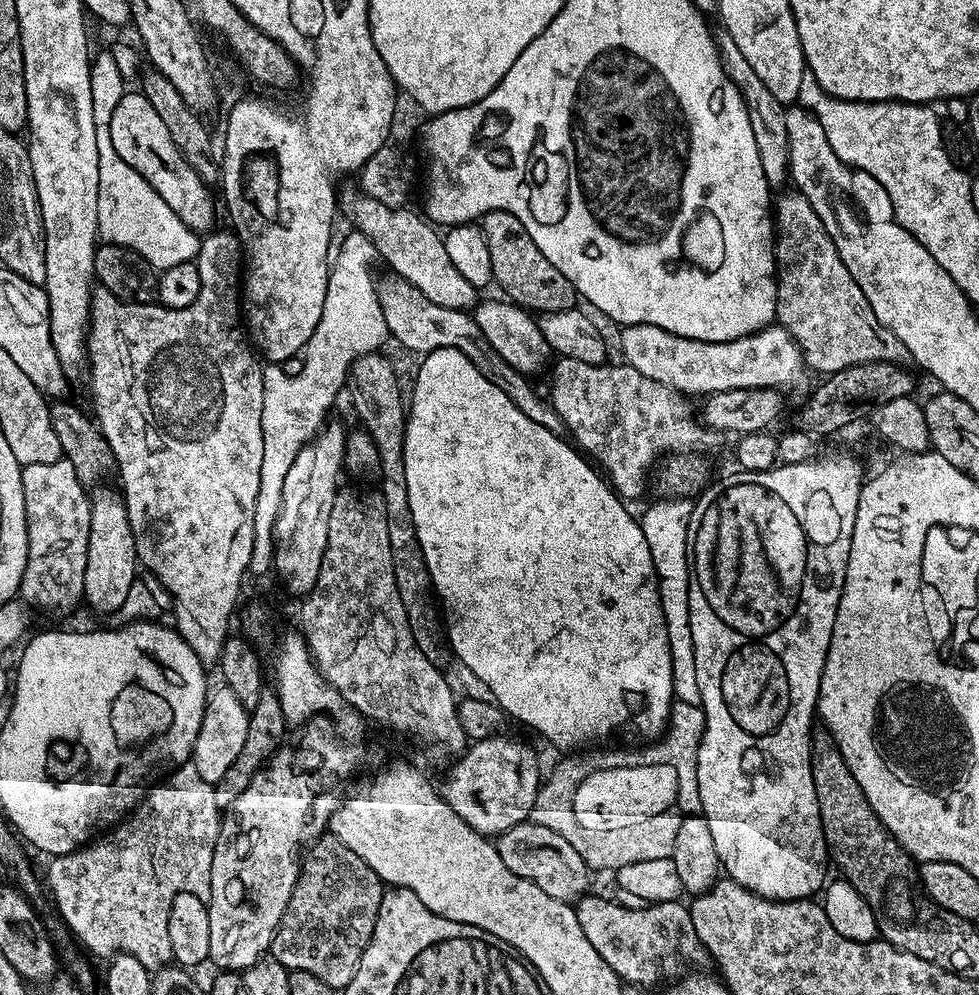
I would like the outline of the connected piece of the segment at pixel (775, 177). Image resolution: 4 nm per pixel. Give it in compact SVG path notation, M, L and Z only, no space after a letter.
M717 31L715 37L716 46L720 49L720 60L724 63L728 78L742 94L746 114L750 114L750 130L753 131L754 142L757 143L763 173L769 187L776 188L784 180L786 182L788 178L789 138L786 135L785 105L780 104L778 98L774 98L774 94L770 94L770 90L766 90L766 82L762 82L762 78L758 78L758 73L751 68L750 62L746 62L742 50L738 50L738 45L734 42L734 38L730 38L728 32Z

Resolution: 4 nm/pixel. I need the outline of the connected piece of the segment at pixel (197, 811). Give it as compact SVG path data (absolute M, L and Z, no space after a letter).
M192 762L181 764L167 779L157 783L135 811L103 838L93 839L75 852L47 861L48 888L69 930L96 956L111 958L118 952L125 952L138 958L138 962L149 970L165 967L172 960L168 911L179 892L192 892L201 898L210 894L210 874L221 823L222 809L218 806L213 784L203 780Z

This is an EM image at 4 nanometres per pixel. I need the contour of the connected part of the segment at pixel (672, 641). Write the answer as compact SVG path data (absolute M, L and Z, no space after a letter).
M687 497L660 498L654 503L643 515L641 515L641 525L648 528L648 532L644 533L646 539L652 540L649 544L650 552L656 552L654 568L656 570L657 588L659 590L659 598L662 602L663 616L666 618L668 645L671 652L671 678L673 697L682 702L688 702L690 705L699 704L701 694L698 691L697 674L694 670L694 646L693 634L690 631L689 620L689 578L691 576L690 565L690 549L688 547L689 522L692 520L695 505L684 508Z

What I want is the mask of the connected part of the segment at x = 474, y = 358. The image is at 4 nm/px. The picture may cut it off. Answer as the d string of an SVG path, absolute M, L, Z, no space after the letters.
M388 274L384 281L379 281L378 295L382 318L386 318L388 335L393 341L396 339L402 347L409 348L412 352L420 352L419 354L443 348L462 350L462 354L466 354L466 358L470 358L470 362L478 366L483 376L488 377L490 382L494 382L494 386L498 386L498 390L502 390L502 394L506 394L516 403L518 410L522 410L526 418L534 418L534 422L546 426L546 430L551 432L560 434L565 431L564 422L552 409L551 403L535 394L533 381L529 377L514 370L514 366L502 362L498 350L494 350L494 346L486 342L486 334L478 330L475 319L467 311L450 310L446 306L438 306L438 302L430 302L430 298L422 294L422 290L410 286L410 282L395 274Z

